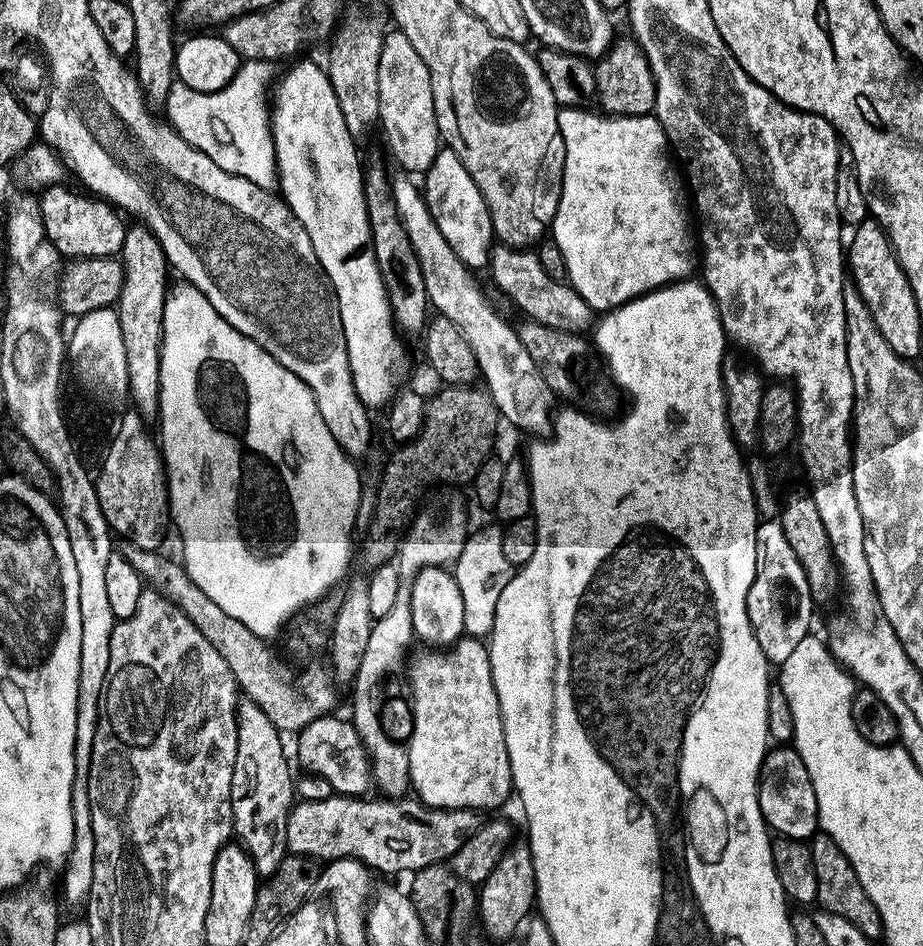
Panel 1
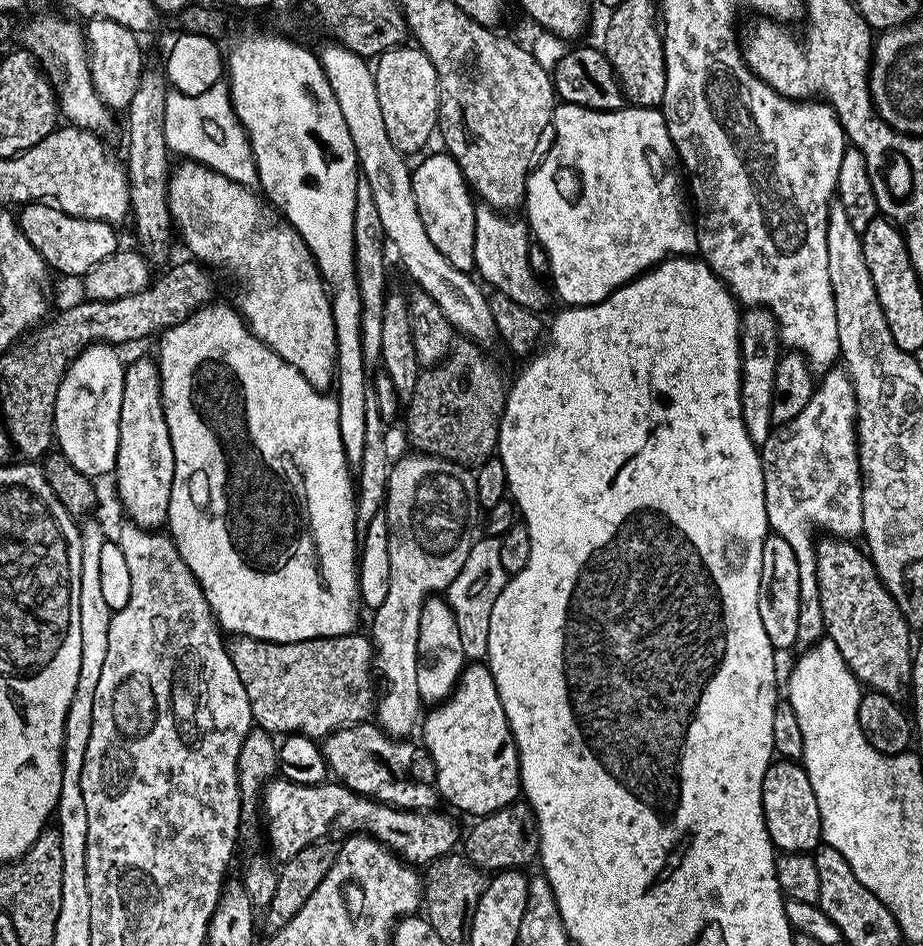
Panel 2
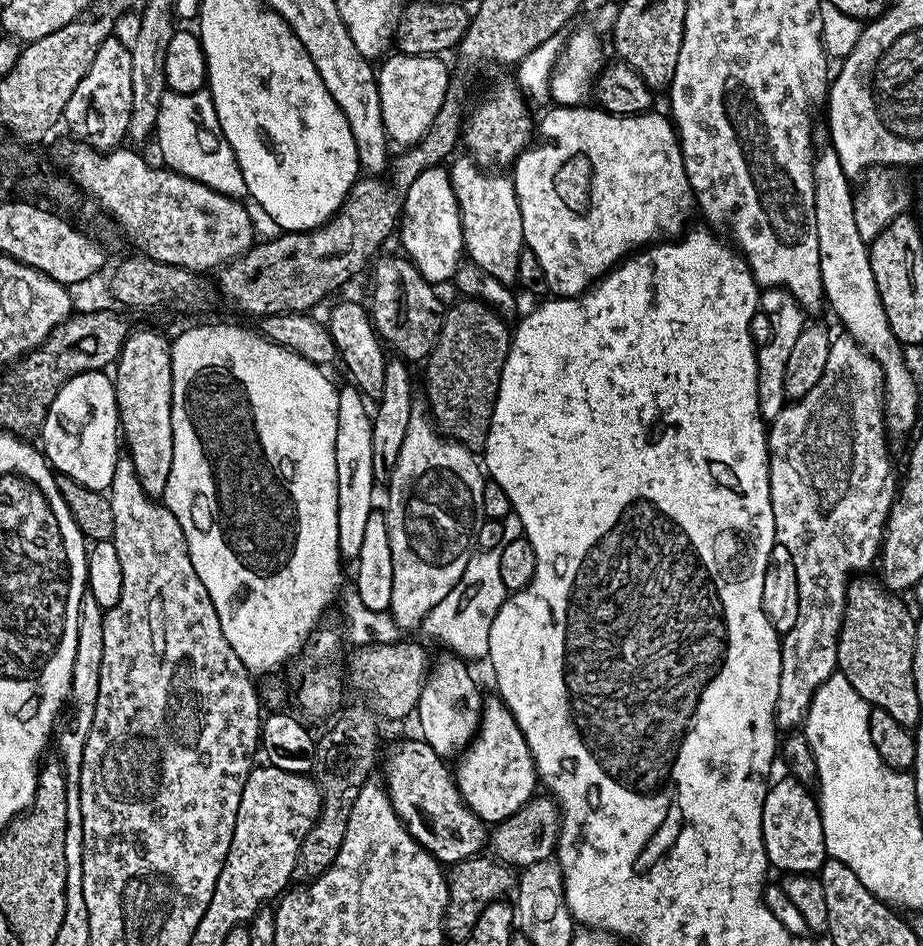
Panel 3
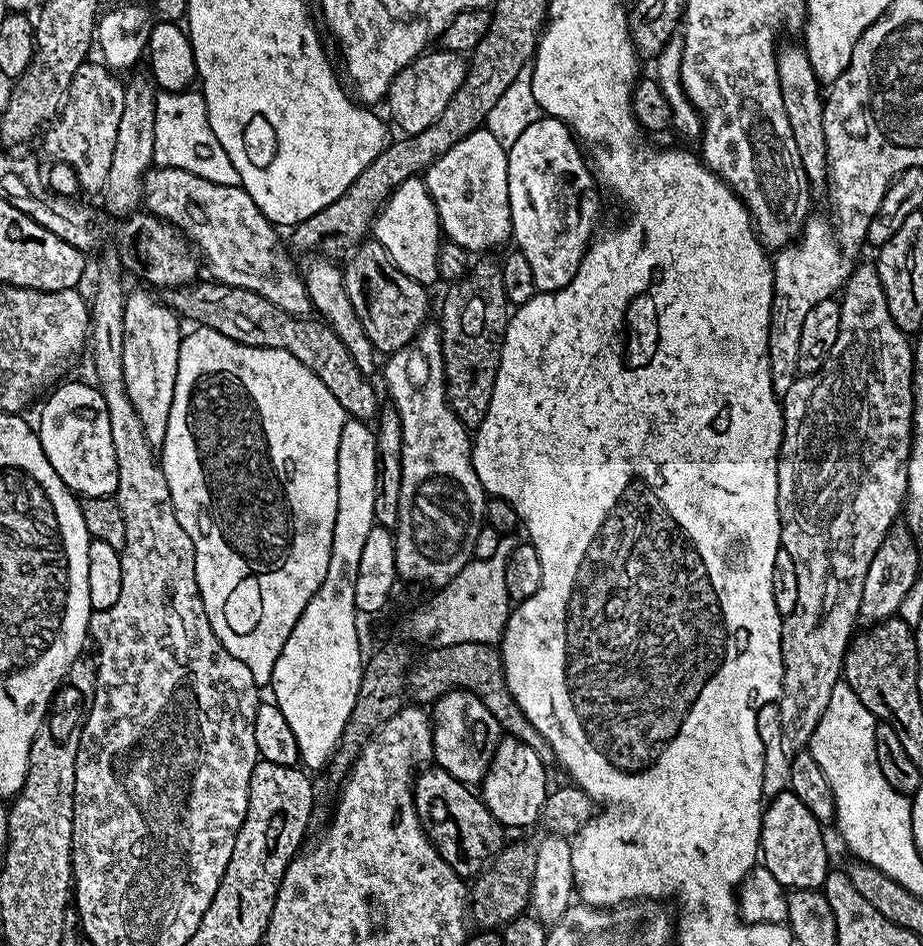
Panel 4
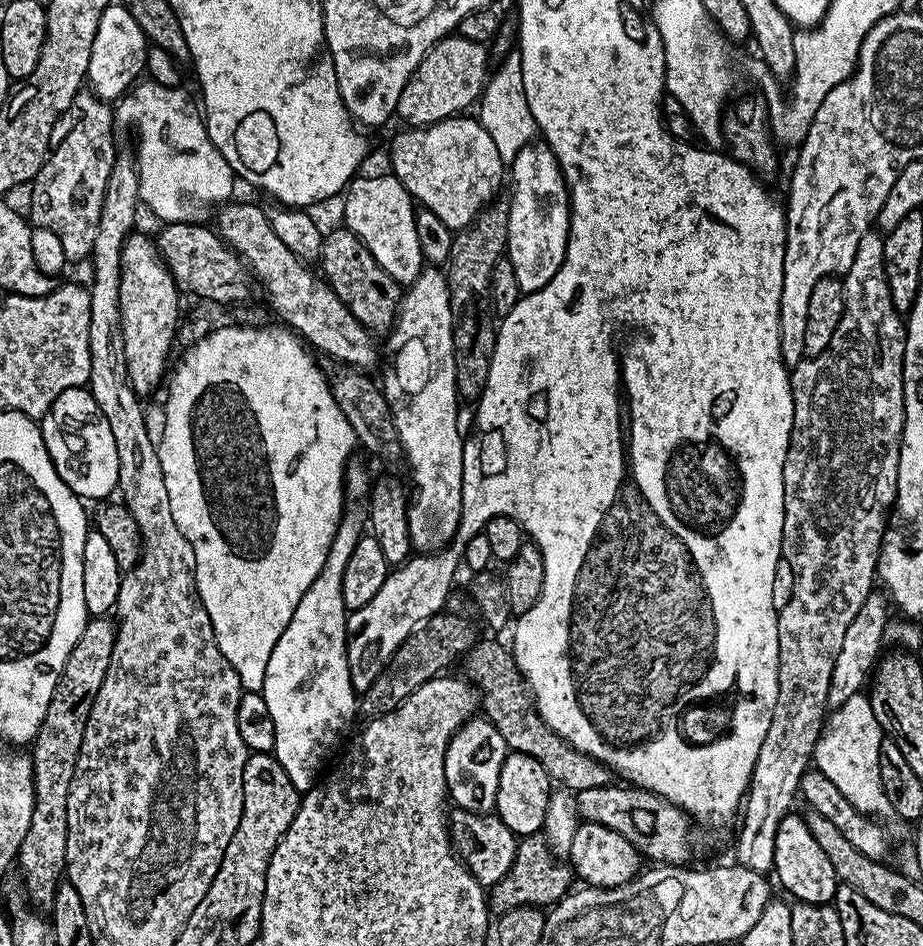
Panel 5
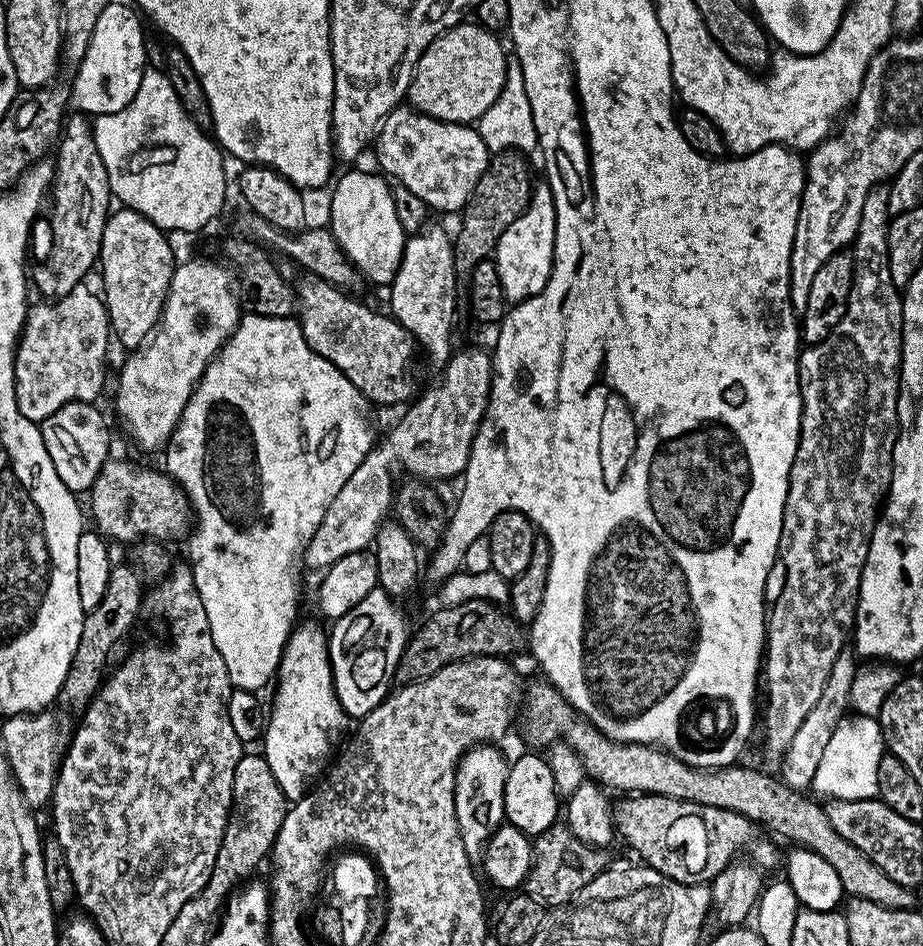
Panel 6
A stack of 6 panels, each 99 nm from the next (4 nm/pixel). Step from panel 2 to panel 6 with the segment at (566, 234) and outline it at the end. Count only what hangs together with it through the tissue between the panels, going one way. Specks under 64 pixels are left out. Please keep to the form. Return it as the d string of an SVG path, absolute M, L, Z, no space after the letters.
M540 182L533 187L532 201L528 203L526 210L504 231L502 238L498 238L496 243L494 259L505 301L529 300L546 286L554 258L555 233L556 211L552 191L547 182Z

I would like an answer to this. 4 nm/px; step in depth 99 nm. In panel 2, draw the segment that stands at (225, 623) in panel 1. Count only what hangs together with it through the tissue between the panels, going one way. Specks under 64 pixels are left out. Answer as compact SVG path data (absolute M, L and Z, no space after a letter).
M233 635L227 641L230 662L238 670L246 698L250 698L255 727L273 734L323 738L340 728L365 723L374 712L374 649L367 635L356 635L323 636L285 644Z

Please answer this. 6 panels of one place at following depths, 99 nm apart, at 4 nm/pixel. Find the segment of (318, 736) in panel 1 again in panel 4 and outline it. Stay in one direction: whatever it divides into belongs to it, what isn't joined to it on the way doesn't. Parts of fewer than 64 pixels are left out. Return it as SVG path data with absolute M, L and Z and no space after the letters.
M428 766L415 777L412 800L420 816L420 824L429 842L438 850L440 857L459 876L475 878L491 864L506 843L505 829L490 814L479 795L469 785L458 782L446 770Z

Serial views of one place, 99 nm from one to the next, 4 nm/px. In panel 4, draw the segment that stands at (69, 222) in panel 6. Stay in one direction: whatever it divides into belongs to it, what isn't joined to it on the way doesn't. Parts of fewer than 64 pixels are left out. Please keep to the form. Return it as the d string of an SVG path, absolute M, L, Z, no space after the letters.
M86 62L74 74L62 111L55 123L43 133L42 141L54 159L72 167L77 182L86 191L99 193L110 174L110 158L114 158L118 122L124 109L124 84L113 69L100 62L92 63Z

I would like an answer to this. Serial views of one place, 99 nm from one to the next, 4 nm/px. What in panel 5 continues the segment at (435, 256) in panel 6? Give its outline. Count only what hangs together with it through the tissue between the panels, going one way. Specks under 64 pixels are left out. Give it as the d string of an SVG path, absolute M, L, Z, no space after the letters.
M425 266L418 274L418 278L410 285L407 285L406 291L400 297L400 310L394 325L394 331L391 333L392 340L396 343L397 352L393 354L392 361L384 368L384 380L382 387L384 397L392 411L394 426L398 430L400 445L404 448L404 460L408 468L412 471L412 486L410 482L410 495L408 497L408 533L413 549L417 553L435 553L452 544L455 532L460 528L460 515L462 514L462 458L464 457L465 437L460 436L460 416L456 413L456 400L458 393L456 391L456 367L454 366L454 326L456 318L452 310L452 290L448 287L448 277L439 267Z

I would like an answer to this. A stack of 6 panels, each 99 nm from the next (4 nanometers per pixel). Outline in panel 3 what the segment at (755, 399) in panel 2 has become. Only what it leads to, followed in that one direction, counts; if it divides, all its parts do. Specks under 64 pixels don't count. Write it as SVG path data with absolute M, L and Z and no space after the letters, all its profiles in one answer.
M766 288L760 293L760 306L752 319L752 341L756 343L758 362L758 406L760 416L766 422L778 418L784 405L789 403L786 394L786 365L798 334L802 334L806 323L805 309L785 288Z

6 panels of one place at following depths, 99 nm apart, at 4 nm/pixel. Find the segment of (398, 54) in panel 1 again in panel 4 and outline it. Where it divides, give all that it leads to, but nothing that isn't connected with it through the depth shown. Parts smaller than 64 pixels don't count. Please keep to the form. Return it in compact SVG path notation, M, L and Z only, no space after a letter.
M443 50L425 51L423 54L411 60L401 72L392 80L388 88L386 105L392 111L391 123L401 128L401 133L413 136L426 126L430 126L446 110L450 98L462 86L462 82L468 73L468 65L465 57L458 52L445 52Z

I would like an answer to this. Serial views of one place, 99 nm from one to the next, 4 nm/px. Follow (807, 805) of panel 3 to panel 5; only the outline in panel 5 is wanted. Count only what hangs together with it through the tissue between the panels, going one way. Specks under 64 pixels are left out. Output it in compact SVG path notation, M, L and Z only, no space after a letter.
M789 814L784 816L778 826L778 834L774 834L774 876L780 879L780 884L789 892L796 902L811 904L832 904L836 899L838 881L834 874L834 866L830 866L830 858L814 834L810 834L810 826L803 815Z

